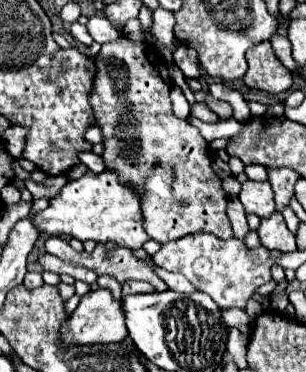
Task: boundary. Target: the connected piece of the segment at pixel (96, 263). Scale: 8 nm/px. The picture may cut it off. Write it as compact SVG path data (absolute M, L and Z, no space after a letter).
M97 243L97 247L91 253L83 255L87 257L85 259L79 259L79 255L71 257L73 263L91 269L97 275L115 277L121 285L127 281L147 281L157 291L167 291L167 285L153 273L153 269L145 261L137 259L127 247L119 247L115 243L105 245Z

